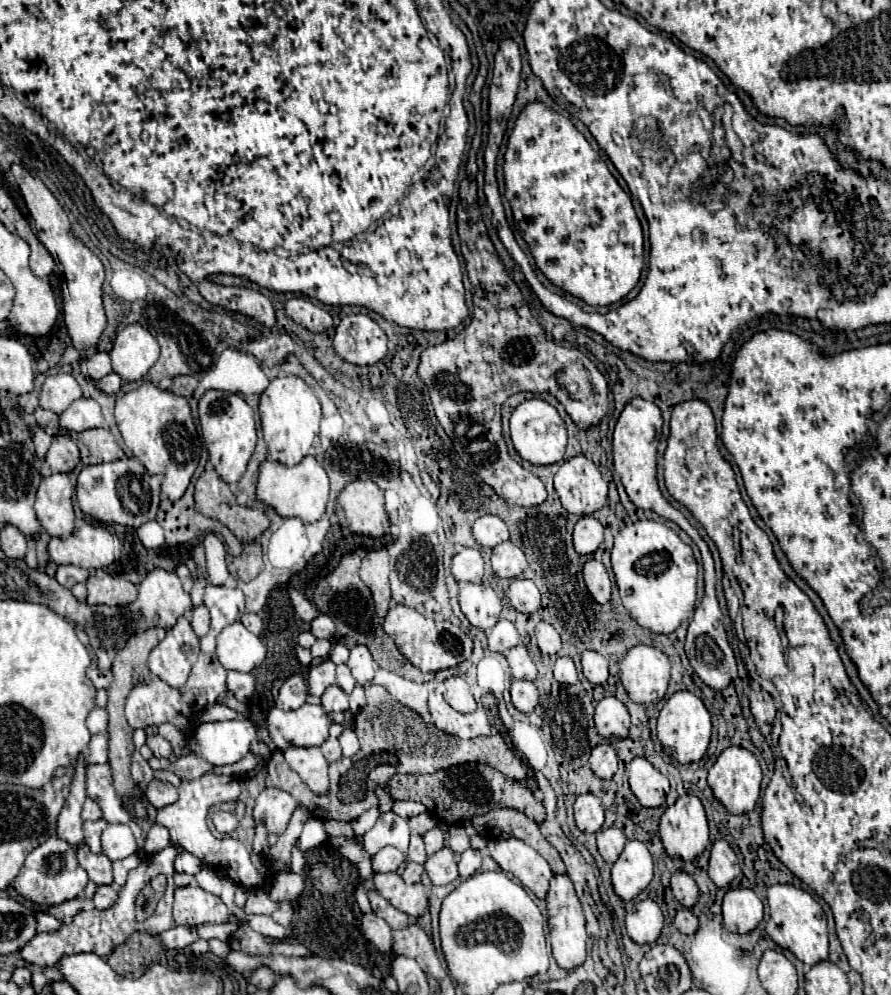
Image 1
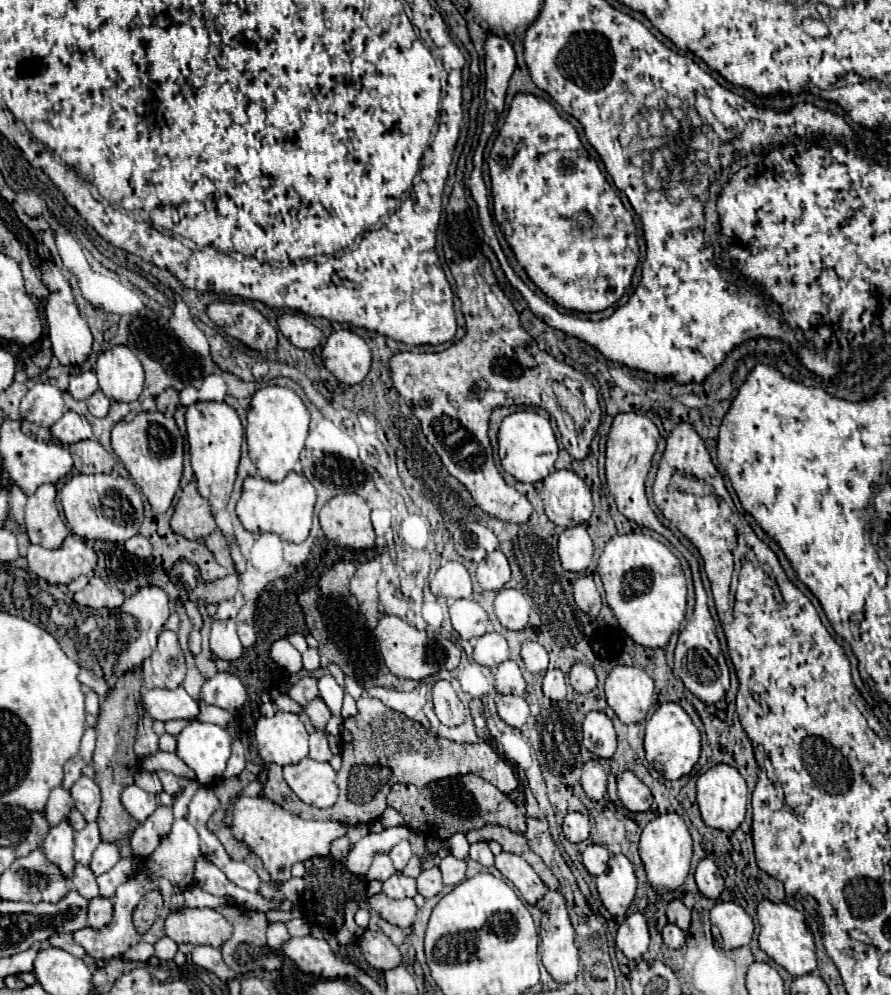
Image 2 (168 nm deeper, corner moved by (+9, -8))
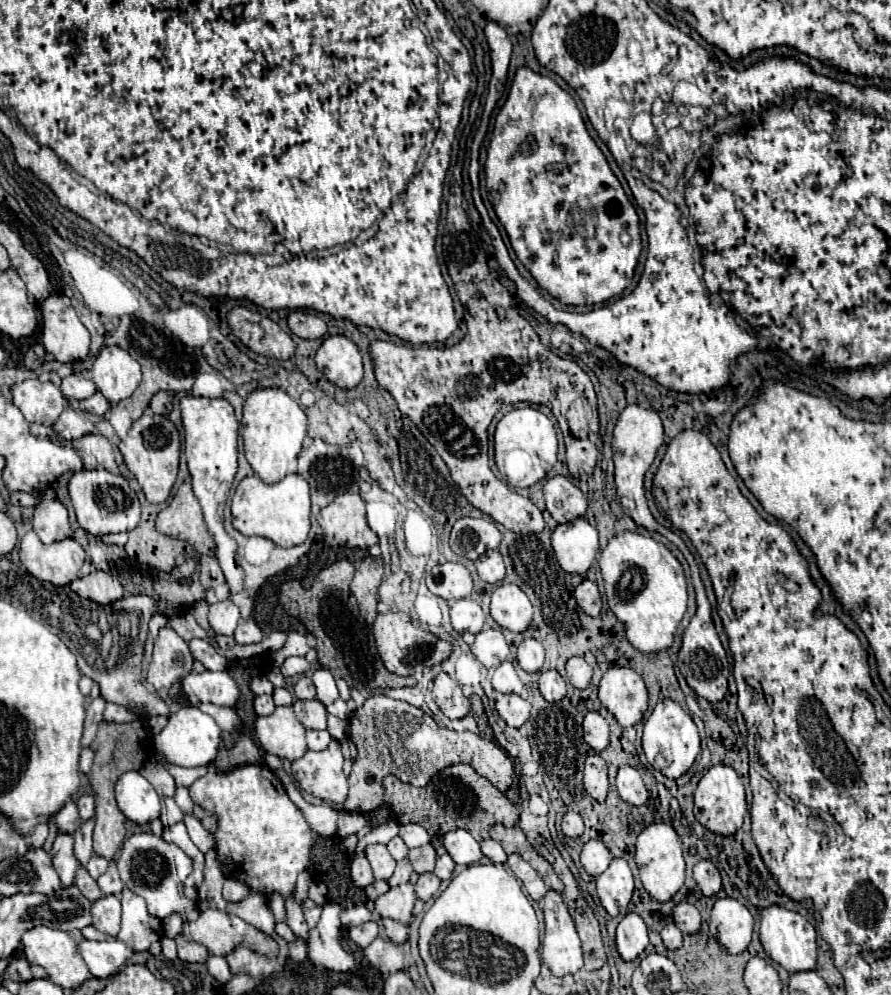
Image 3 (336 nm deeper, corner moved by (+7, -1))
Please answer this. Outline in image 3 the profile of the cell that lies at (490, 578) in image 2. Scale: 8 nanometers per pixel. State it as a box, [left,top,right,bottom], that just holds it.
[476,551,504,583]

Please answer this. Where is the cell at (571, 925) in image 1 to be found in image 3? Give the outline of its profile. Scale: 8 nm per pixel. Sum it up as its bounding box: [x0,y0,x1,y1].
[542,891,582,977]

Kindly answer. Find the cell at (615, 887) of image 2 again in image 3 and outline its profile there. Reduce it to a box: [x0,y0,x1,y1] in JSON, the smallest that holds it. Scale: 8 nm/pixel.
[596,859,634,915]

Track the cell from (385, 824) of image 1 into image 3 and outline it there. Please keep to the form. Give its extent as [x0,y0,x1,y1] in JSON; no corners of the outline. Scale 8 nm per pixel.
[350,853,374,889]

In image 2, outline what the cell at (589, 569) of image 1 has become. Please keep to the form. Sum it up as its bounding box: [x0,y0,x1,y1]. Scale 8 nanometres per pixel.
[574,574,602,616]

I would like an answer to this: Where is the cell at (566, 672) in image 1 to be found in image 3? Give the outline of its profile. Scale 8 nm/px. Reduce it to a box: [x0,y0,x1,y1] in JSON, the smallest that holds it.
[538,671,566,703]

